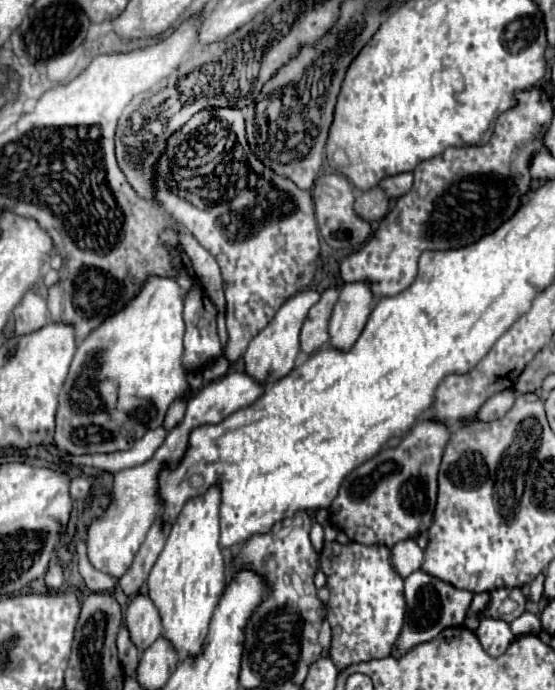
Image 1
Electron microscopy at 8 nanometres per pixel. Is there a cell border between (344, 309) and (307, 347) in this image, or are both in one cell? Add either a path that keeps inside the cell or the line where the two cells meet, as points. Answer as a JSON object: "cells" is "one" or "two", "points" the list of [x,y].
{"cells":"two","points":[[327,346],[329,341],[329,320],[331,319],[333,308],[335,307],[337,300],[339,299],[340,288]]}

